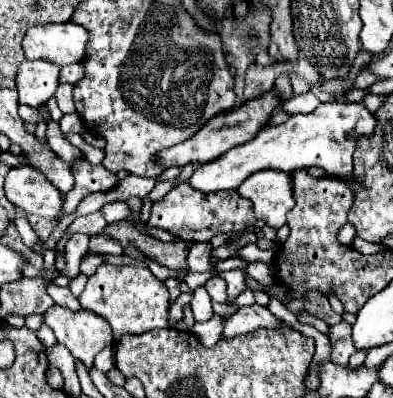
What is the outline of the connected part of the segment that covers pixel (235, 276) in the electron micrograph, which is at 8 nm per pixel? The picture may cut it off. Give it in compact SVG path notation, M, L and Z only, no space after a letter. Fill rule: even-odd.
M232 270L232 272L218 272L220 278L226 280L228 284L228 302L234 300L238 294L242 294L244 290L248 290L246 284L246 272L244 270Z

